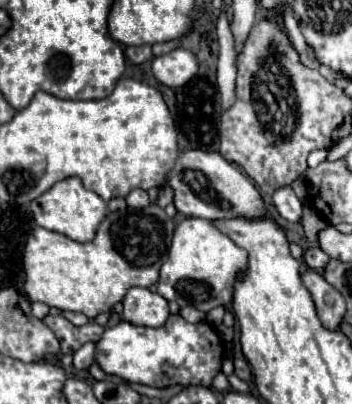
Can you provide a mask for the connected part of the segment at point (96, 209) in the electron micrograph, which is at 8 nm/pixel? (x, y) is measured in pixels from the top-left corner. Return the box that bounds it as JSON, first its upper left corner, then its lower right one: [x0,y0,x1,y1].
[30,177,108,243]

